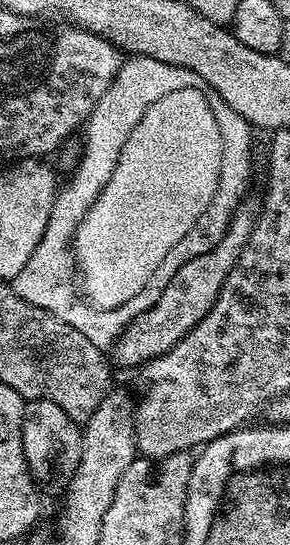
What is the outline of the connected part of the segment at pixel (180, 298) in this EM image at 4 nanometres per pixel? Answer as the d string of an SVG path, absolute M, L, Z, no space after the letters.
M250 202L240 204L239 209L233 214L233 218L229 222L229 230L225 230L221 242L217 242L217 246L213 246L213 250L209 250L209 254L201 254L201 258L189 258L189 262L185 262L185 266L181 266L181 270L177 270L177 274L173 274L173 282L169 282L169 286L165 286L158 302L149 310L145 310L145 314L138 316L111 343L109 360L116 369L135 367L138 369L153 358L173 350L173 346L177 346L177 342L181 342L181 338L188 336L191 333L191 328L197 326L201 322L201 318L205 318L205 314L209 314L209 310L221 294L221 286L225 286L225 278L229 278L229 270L233 270L233 266L237 266L237 258L241 258L241 254L253 234L256 219L256 205L253 206Z

